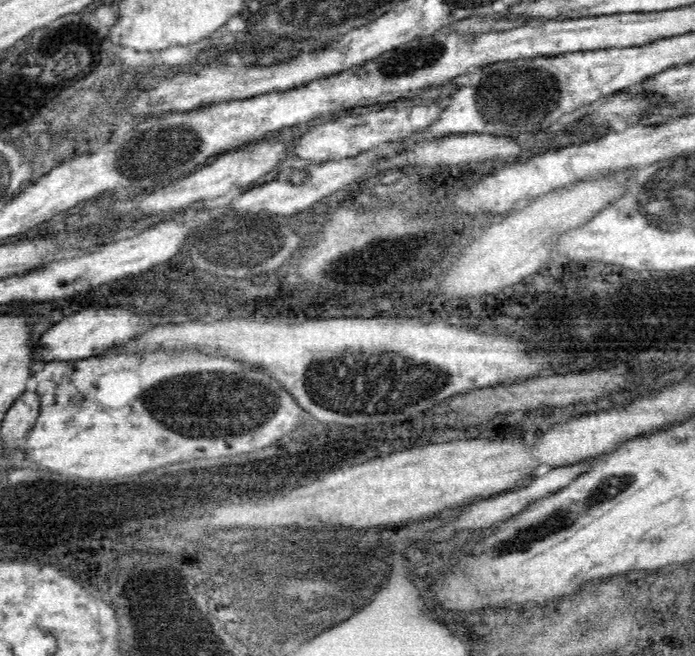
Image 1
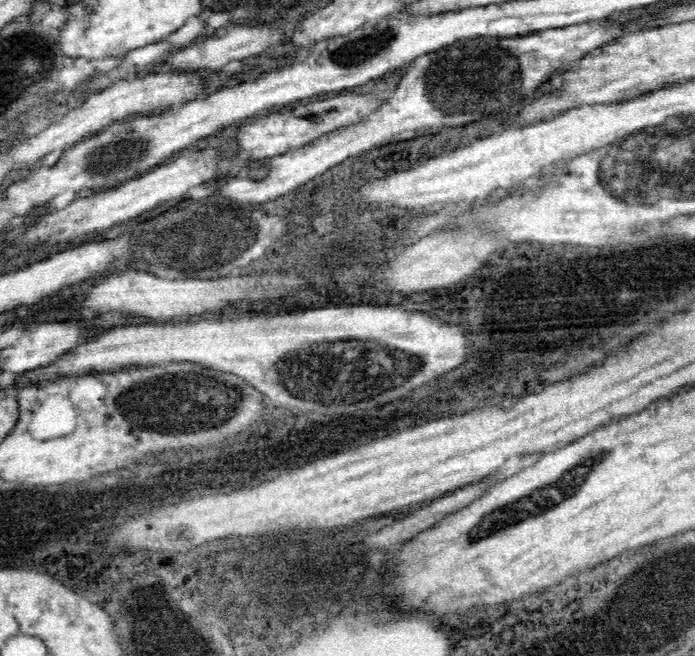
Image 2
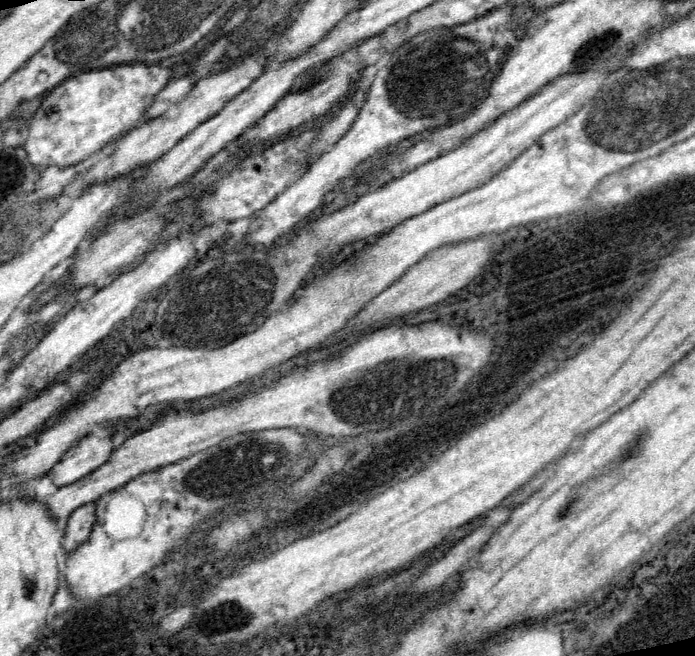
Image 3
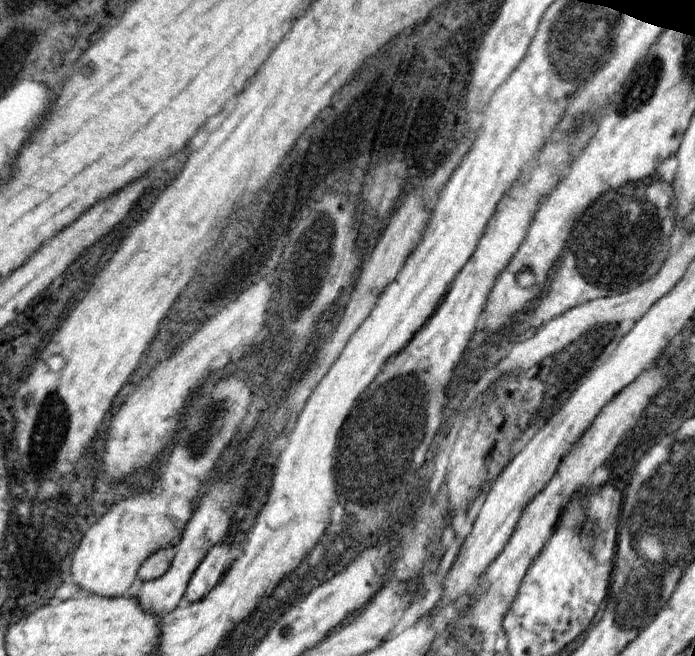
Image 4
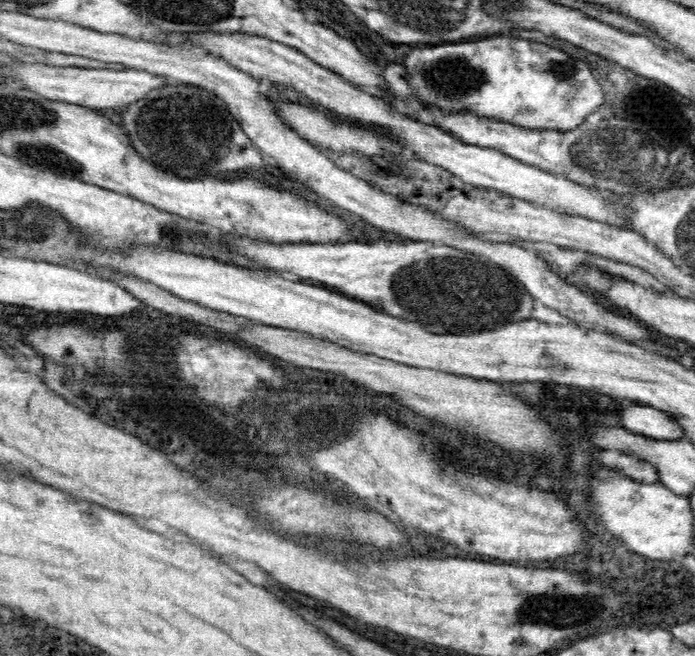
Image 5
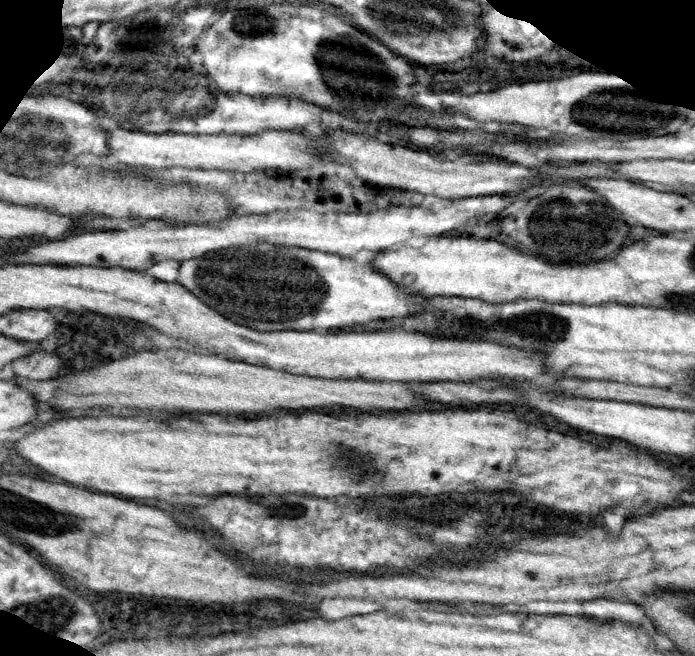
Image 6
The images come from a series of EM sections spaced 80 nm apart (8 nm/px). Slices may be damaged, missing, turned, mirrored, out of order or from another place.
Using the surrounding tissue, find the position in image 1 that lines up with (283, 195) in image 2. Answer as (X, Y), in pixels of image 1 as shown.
(322, 203)

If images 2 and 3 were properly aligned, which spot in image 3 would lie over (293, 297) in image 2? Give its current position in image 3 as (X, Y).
(322, 334)

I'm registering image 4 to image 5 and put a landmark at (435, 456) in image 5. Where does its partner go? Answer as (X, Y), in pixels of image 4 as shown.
(228, 387)

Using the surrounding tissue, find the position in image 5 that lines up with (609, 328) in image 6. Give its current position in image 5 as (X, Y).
(125, 216)

